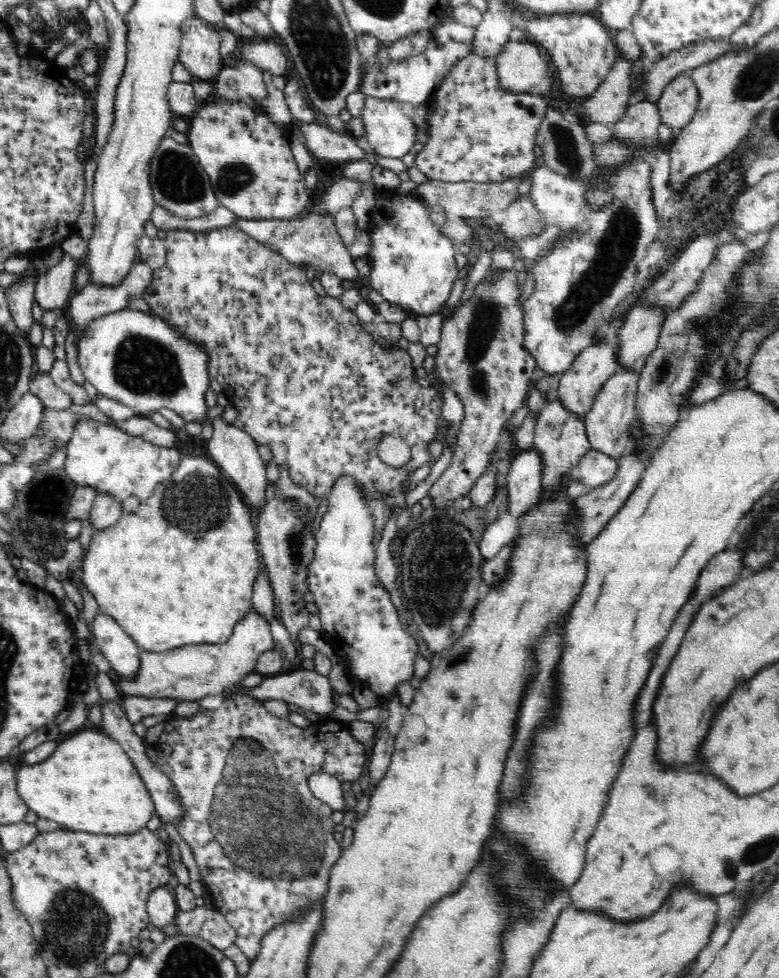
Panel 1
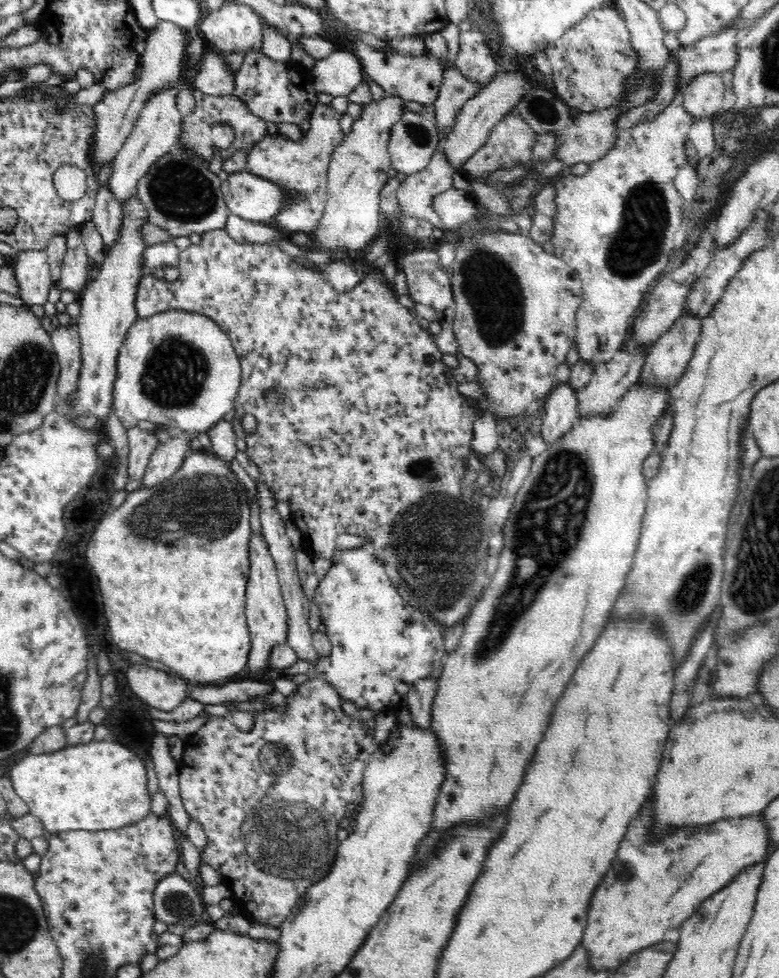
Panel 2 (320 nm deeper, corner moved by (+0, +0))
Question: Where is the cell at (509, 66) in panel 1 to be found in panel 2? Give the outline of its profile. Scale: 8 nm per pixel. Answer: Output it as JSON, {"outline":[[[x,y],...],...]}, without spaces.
{"outline":[[[518,71],[504,72],[496,74],[495,78],[478,94],[474,95],[460,110],[456,116],[456,122],[452,125],[452,131],[448,133],[444,140],[439,144],[439,150],[445,154],[456,172],[462,172],[462,164],[472,158],[486,142],[488,136],[512,110],[518,105],[524,95],[528,95],[529,88],[532,86],[524,74]]]}

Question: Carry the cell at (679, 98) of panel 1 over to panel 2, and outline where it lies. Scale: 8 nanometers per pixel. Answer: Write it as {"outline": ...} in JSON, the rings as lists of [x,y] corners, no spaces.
{"outline":[[[704,72],[682,90],[682,103],[696,120],[711,117],[723,107],[726,86],[721,74]]]}

